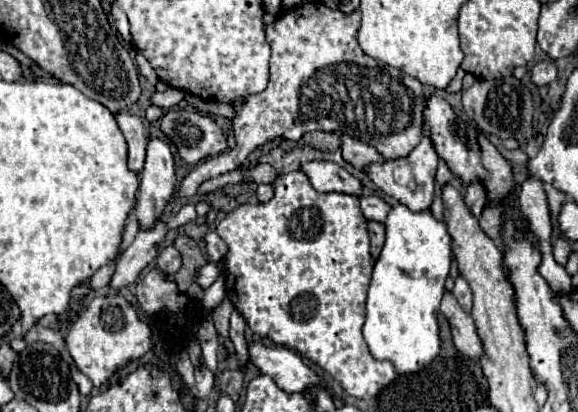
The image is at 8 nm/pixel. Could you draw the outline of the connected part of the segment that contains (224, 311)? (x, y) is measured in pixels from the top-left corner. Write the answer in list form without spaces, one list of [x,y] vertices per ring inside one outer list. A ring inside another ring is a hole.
[[[225,297],[212,312],[214,326],[219,336],[222,337],[222,345],[224,345],[226,351],[232,351],[234,349],[234,345],[232,345],[229,337],[230,316],[234,309],[231,301]]]

